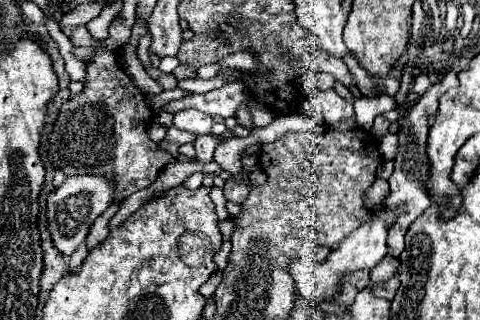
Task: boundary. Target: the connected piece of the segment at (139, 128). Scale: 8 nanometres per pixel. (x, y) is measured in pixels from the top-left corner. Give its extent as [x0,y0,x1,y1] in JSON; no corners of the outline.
[49,24,173,200]

